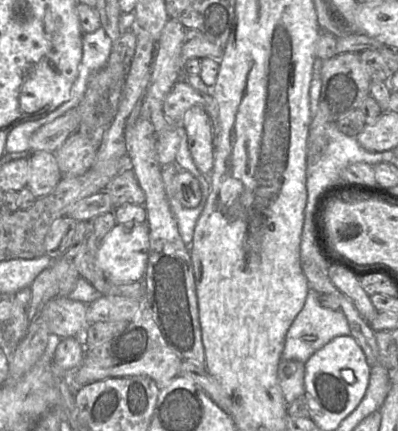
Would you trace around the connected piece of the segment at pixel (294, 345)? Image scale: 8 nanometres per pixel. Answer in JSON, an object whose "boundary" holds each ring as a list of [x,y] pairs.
{"boundary":[[[310,289],[302,310],[286,334],[281,358],[304,363],[338,336],[350,336],[346,317],[341,311],[321,308],[318,297],[312,301]]]}

